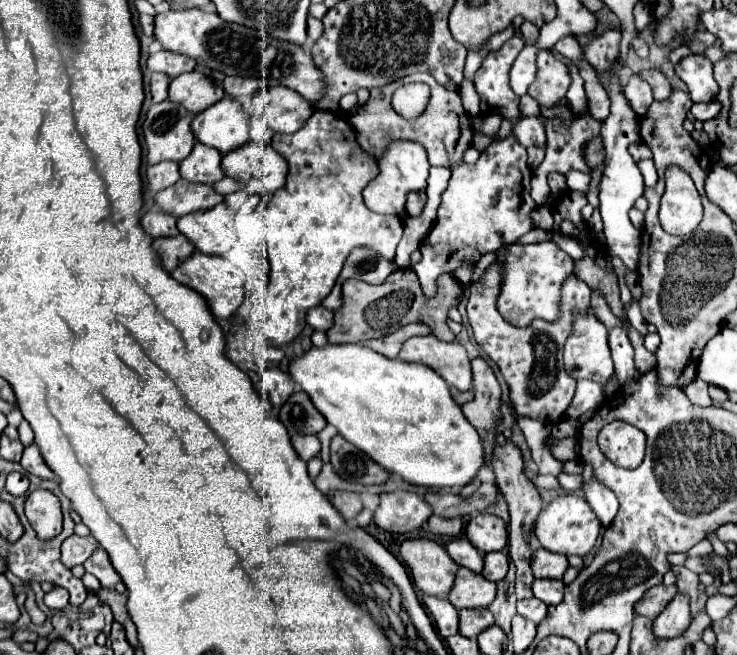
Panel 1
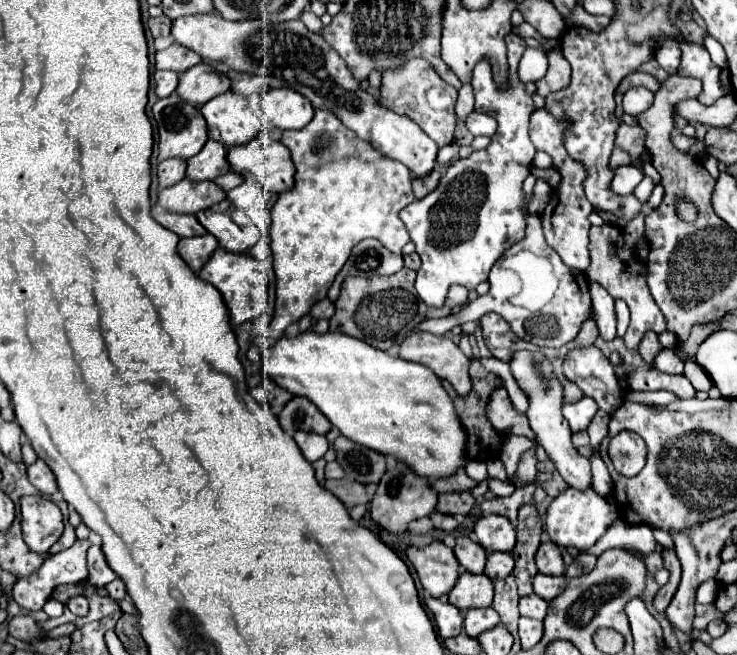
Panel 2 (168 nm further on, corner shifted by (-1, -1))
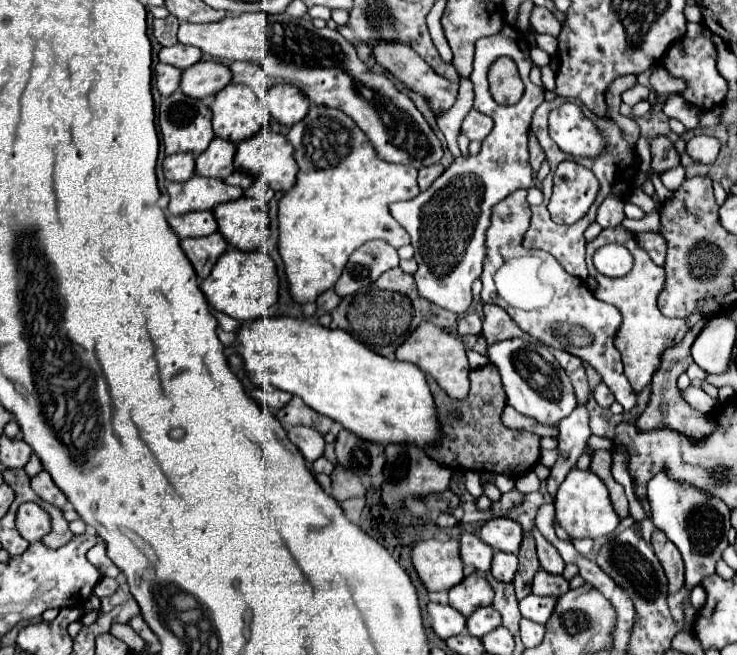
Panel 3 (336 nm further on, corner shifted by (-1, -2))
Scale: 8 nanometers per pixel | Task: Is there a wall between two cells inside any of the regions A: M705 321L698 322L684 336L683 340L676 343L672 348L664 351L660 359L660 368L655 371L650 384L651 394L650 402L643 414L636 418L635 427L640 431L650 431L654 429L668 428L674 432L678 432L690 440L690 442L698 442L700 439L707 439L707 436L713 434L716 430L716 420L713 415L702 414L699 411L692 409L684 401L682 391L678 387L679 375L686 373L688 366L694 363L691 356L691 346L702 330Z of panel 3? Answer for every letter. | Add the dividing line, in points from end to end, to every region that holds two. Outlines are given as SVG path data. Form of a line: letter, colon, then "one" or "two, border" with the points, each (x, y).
A: one

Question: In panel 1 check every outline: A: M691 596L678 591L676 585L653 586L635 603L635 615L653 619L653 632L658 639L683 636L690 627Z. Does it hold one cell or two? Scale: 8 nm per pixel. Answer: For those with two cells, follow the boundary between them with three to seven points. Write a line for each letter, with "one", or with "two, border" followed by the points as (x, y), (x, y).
A: two, border (678, 591), (657, 615), (652, 618)

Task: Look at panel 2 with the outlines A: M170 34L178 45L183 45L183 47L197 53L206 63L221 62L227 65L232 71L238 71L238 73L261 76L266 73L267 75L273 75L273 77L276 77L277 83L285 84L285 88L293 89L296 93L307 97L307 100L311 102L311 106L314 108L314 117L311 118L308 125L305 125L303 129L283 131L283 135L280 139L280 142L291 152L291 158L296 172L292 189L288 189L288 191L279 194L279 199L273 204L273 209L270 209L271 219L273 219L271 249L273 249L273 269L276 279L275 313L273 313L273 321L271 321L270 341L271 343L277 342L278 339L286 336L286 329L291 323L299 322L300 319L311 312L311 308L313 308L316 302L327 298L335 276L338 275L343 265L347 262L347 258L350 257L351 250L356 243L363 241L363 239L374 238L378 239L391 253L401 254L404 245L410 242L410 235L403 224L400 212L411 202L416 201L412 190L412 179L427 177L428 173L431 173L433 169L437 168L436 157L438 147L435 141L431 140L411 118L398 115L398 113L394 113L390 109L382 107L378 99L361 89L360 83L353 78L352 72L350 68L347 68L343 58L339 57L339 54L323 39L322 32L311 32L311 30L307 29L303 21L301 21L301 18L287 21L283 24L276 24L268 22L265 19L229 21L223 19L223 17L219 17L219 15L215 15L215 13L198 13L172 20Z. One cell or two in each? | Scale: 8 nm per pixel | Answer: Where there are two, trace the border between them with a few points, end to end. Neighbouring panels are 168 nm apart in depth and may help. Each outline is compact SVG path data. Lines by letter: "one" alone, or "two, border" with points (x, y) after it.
A: two, border (314, 110), (330, 110), (385, 156), (404, 164), (412, 178)

